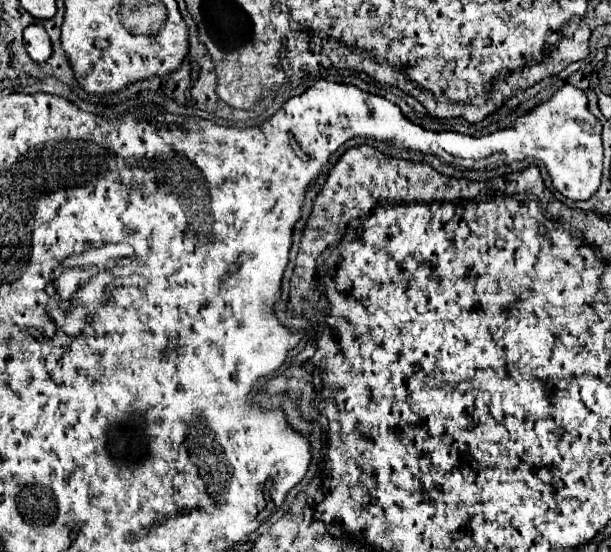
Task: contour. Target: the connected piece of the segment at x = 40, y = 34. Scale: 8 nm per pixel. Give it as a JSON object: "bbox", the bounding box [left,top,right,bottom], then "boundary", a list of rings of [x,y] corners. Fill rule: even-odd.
{"bbox":[24,24,52,62],"boundary":[[[30,24],[24,30],[24,44],[34,62],[46,62],[52,56],[52,42],[42,24]]]}

